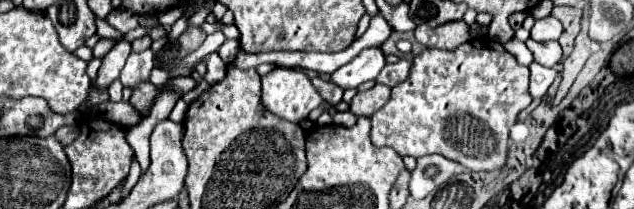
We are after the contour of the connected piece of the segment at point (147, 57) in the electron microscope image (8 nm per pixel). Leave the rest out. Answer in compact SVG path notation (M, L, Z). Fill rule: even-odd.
M151 49L143 51L143 53L131 53L125 67L121 69L119 81L123 83L123 87L135 89L137 85L149 81L151 69L153 69L153 53L151 53Z

